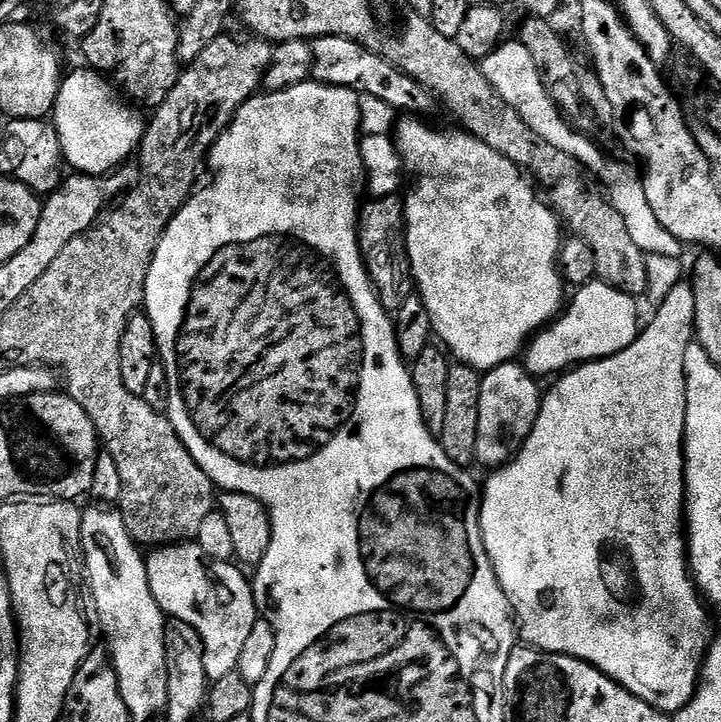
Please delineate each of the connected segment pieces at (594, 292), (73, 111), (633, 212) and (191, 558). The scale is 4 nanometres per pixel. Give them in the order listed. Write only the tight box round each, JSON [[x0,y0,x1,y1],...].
[[526,278,642,378],[54,66,146,176],[479,42,686,259],[147,542,258,681]]

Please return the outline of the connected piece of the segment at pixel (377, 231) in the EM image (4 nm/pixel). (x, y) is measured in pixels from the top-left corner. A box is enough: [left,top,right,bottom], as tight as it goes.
[358,195,414,314]

